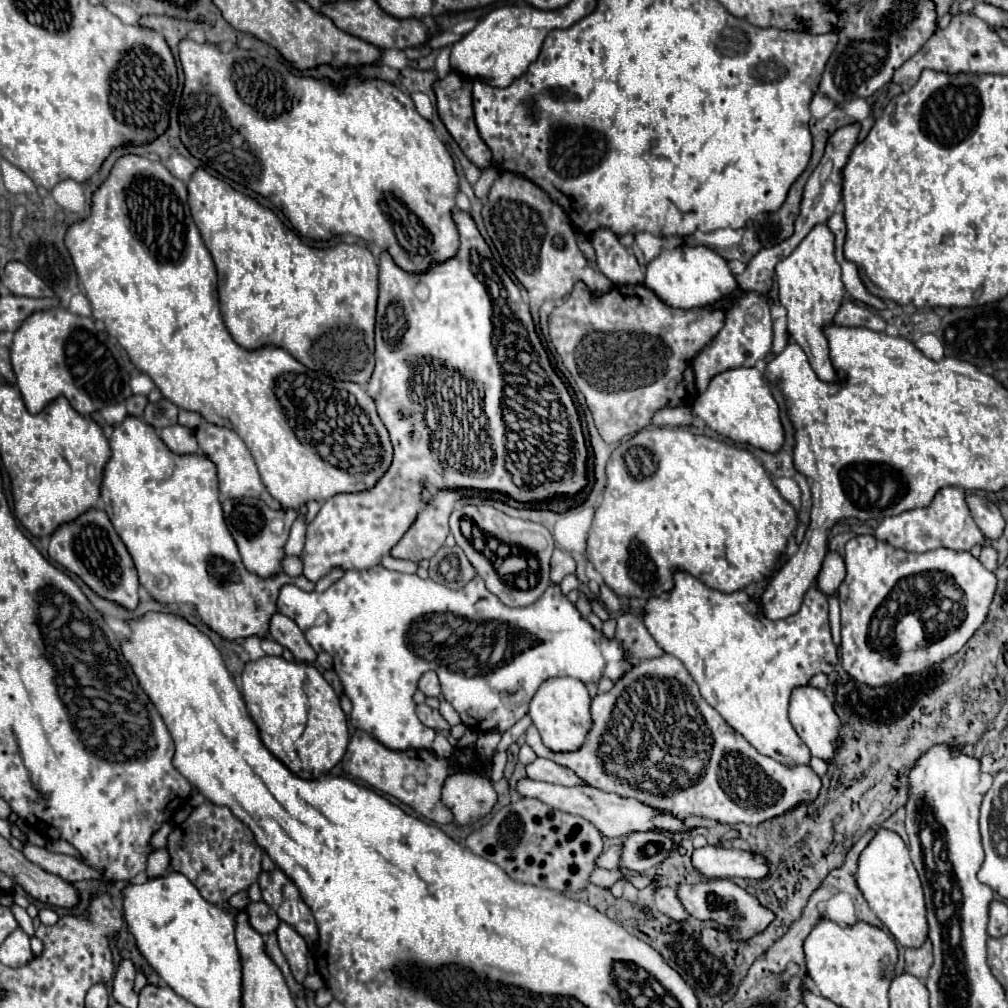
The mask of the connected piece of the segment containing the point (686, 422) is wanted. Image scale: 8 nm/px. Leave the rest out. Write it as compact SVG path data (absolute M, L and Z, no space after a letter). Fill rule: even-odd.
M680 406L680 408L662 408L658 410L652 418L654 426L690 426L694 420L694 414L688 406Z

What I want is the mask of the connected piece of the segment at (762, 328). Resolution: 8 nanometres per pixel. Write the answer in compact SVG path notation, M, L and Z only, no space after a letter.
M740 292L732 298L732 304L724 310L724 314L724 328L712 340L712 344L708 344L708 348L700 352L692 362L700 394L708 388L714 376L734 368L752 368L758 360L766 360L772 350L772 316L766 296L758 292Z

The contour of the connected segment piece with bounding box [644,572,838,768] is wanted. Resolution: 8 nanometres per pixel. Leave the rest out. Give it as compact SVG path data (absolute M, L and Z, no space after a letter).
M676 572L674 574L674 590L664 598L648 600L644 624L658 646L680 658L680 662L688 668L690 676L696 680L702 698L718 710L718 714L738 732L742 734L760 754L792 768L792 766L808 766L810 750L800 740L796 730L788 720L788 702L790 694L798 686L806 686L814 674L830 674L838 662L838 650L830 636L828 624L828 598L818 590L810 588L804 596L802 608L784 620L768 620L764 618L758 602L750 600L750 596L742 592L724 594L708 588L698 578Z

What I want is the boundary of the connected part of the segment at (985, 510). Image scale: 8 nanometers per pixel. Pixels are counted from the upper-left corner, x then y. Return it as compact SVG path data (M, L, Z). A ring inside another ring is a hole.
M968 494L966 502L968 502L968 508L972 512L974 522L984 532L984 536L990 540L998 540L1004 532L1004 518L1002 518L998 506L992 504L988 498L978 496L978 494Z

